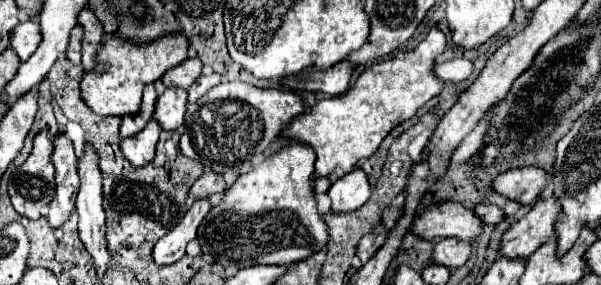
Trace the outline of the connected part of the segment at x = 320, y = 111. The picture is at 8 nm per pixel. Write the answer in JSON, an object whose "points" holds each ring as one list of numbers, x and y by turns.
{"points":[[433,28,415,50,401,52,391,60,365,68,347,92,321,100,313,108,305,110,287,130,283,130,283,136,297,138,315,150,317,176,329,176,335,166,341,166,345,172,353,170,355,164,367,160,379,148,383,138,395,126,413,118,425,102,443,90,445,82,437,78,433,68,435,58,445,52,445,46,445,34,439,28]]}

